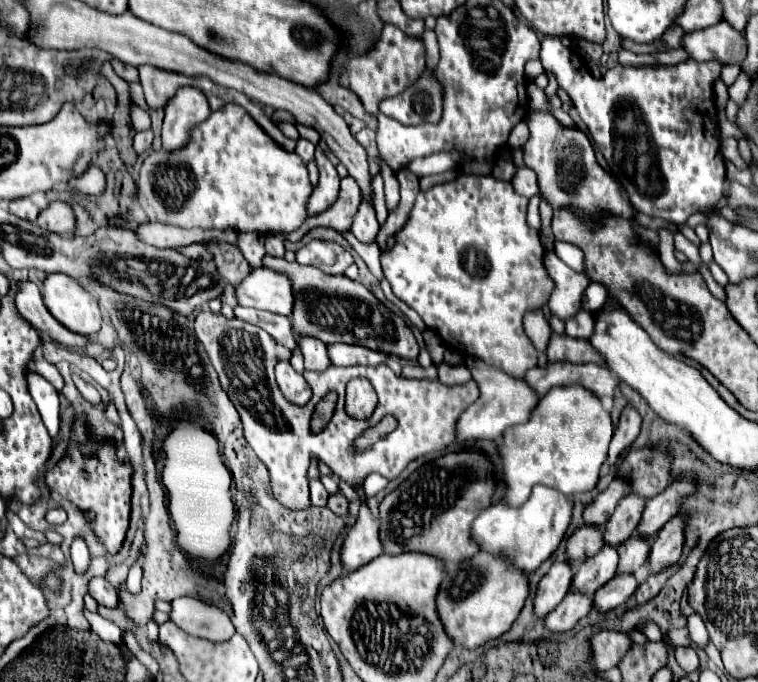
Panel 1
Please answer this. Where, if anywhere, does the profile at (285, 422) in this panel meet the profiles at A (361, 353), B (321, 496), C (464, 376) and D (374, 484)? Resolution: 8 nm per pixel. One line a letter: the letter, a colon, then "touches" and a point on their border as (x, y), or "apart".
A: touches (357, 365)
B: touches (309, 494)
C: touches (454, 384)
D: touches (376, 473)

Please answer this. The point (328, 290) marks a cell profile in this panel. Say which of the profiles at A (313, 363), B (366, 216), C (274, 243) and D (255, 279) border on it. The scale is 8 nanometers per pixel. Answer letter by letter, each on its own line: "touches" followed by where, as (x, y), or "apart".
A: touches (314, 337)
B: apart
C: touches (275, 256)
D: touches (290, 283)

